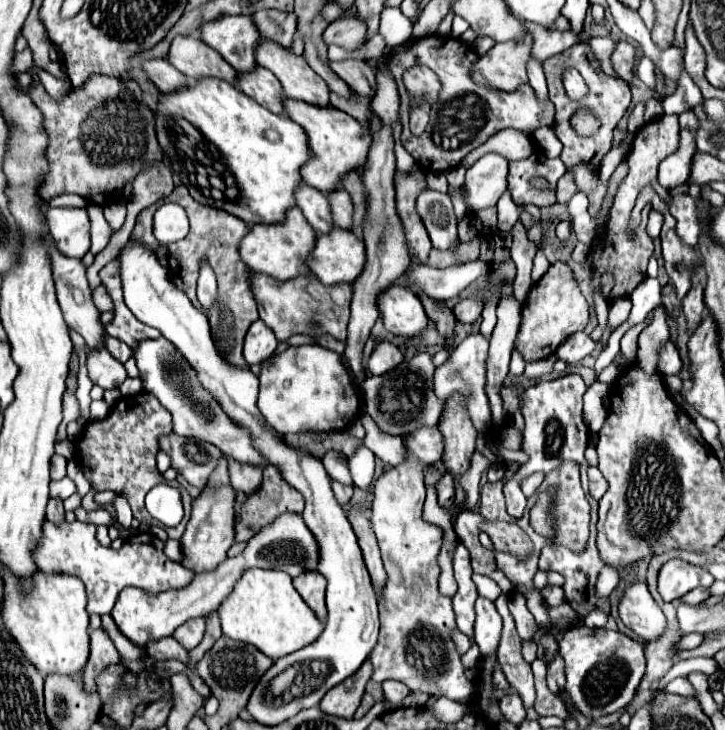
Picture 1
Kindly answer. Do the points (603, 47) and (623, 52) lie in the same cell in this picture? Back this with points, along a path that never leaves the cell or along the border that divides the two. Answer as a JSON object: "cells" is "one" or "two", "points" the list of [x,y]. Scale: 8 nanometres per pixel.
{"cells":"two","points":[[616,42],[616,47],[614,47],[614,51],[610,55],[610,61],[612,61],[612,67],[614,67],[616,75],[619,75],[621,78]]}

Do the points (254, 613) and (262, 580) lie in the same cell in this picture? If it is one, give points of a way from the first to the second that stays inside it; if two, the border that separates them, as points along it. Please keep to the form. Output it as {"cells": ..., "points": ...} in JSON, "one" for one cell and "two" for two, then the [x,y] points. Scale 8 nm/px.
{"cells":"one","points":[[266,598]]}

